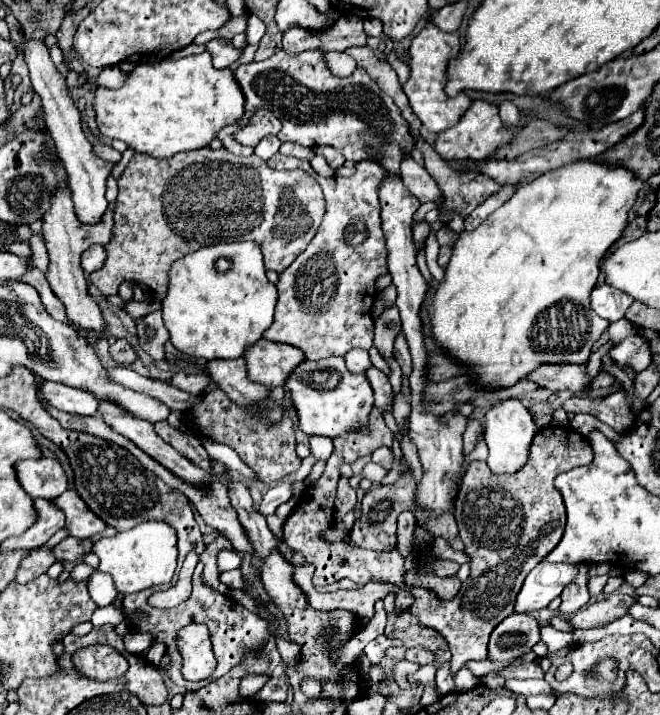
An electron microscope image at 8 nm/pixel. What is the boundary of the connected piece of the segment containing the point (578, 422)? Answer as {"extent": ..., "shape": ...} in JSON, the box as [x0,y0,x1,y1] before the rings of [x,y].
{"extent":[570,414,619,441],"shape":[[[576,414],[570,421],[570,426],[572,429],[578,431],[585,437],[587,437],[590,431],[593,429],[598,429],[610,441],[613,441],[613,439],[616,439],[619,436],[619,434],[615,432],[611,427],[599,421],[597,418],[590,414]]]}

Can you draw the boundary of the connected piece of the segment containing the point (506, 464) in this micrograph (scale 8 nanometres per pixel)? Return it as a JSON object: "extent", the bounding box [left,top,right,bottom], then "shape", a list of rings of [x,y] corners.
{"extent":[484,399,538,473],"shape":[[[508,399],[508,401],[500,401],[494,407],[490,407],[484,421],[486,421],[484,437],[486,437],[486,445],[490,449],[490,455],[486,459],[488,467],[494,473],[518,471],[518,467],[522,467],[522,463],[526,463],[526,459],[528,459],[528,447],[532,443],[534,433],[538,431],[532,421],[530,411],[518,399]]]}

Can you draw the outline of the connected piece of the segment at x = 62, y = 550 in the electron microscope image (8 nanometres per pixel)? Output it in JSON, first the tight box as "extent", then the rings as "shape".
{"extent":[50,537,92,561],"shape":[[[66,537],[60,541],[56,547],[50,549],[50,553],[56,557],[56,561],[76,561],[78,557],[84,557],[86,553],[92,551],[92,539],[76,539],[76,537]]]}

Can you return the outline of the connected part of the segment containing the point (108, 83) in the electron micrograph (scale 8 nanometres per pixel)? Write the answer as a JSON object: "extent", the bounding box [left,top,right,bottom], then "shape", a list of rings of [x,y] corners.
{"extent":[95,66,127,89],"shape":[[[118,66],[106,67],[98,76],[95,85],[97,87],[102,86],[109,89],[118,89],[123,86],[127,75]]]}

